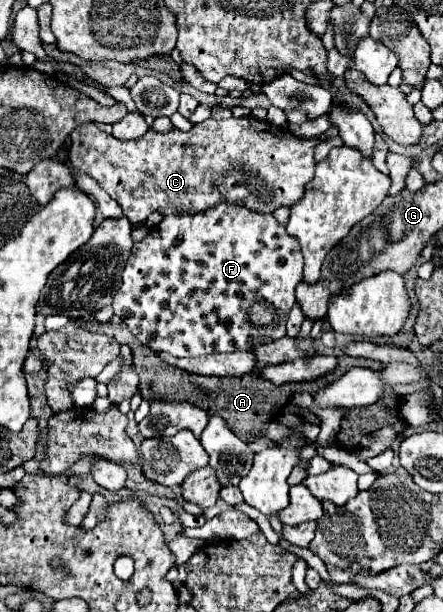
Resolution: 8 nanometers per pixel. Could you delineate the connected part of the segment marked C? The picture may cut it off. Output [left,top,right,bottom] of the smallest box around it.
[69,117,317,225]

